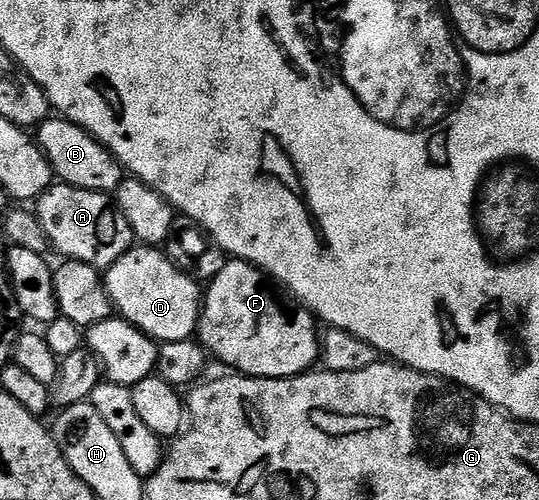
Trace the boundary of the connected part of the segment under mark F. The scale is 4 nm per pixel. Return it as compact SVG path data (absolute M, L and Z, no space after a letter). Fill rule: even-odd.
M240 260L226 261L225 265L218 270L208 283L207 289L203 294L203 305L201 308L201 318L197 321L196 337L199 339L202 347L207 351L210 359L218 358L225 366L234 366L236 373L250 378L294 378L296 374L308 374L318 365L321 356L322 335L317 334L318 319L311 313L306 306L301 305L284 286L273 281L265 271L260 270L258 266L252 266L250 262Z

